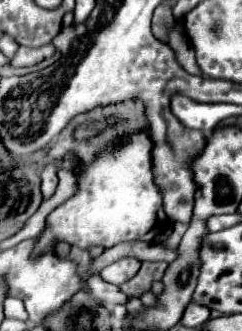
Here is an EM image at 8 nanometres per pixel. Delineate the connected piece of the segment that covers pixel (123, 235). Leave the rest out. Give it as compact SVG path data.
M135 133L125 137L125 145L103 151L79 177L79 191L59 205L47 217L47 229L41 233L35 251L53 251L57 241L89 249L93 245L113 247L121 241L143 239L153 241L159 227L167 223L159 189L151 183L151 137L149 133Z

